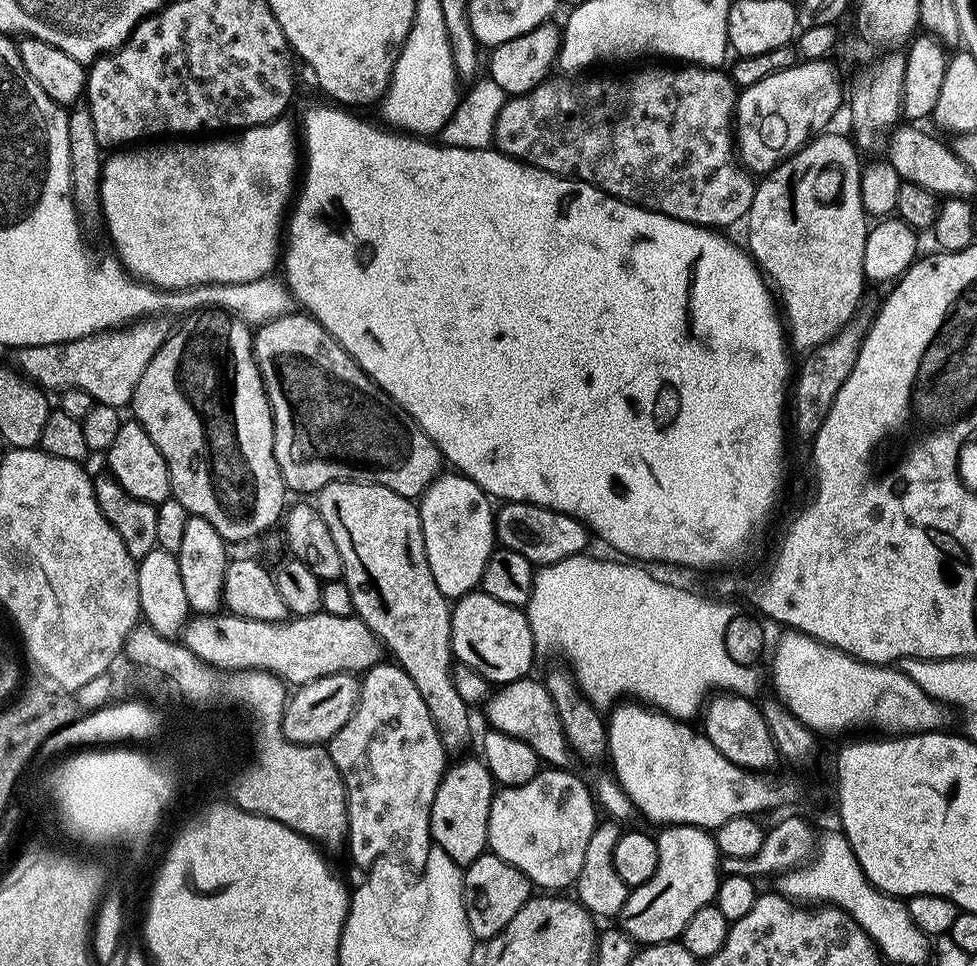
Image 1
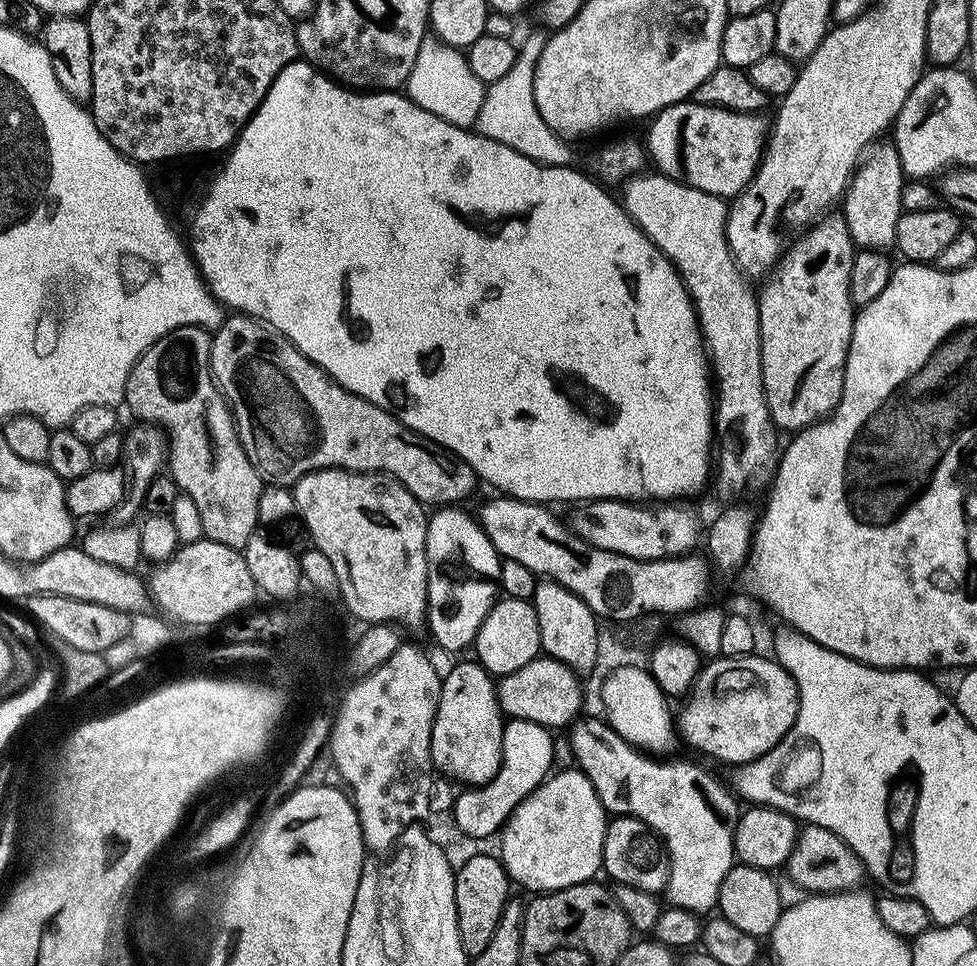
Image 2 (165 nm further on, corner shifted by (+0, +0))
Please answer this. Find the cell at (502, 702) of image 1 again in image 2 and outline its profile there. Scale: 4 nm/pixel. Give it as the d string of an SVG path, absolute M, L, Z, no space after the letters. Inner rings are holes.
M585 715L583 718L577 719L571 725L570 731L567 733L568 744L572 747L572 756L575 767L586 774L586 778L590 778L590 782L594 786L594 790L598 794L598 798L602 802L605 813L617 816L633 816L642 822L646 822L648 827L656 833L664 842L665 848L668 850L668 862L670 864L670 874L668 875L668 886L666 889L667 903L673 908L681 908L682 910L690 910L697 914L708 914L713 911L720 903L720 891L722 890L722 882L726 878L726 874L734 866L734 853L732 851L732 830L736 826L736 818L740 815L742 808L738 803L737 797L734 795L731 787L727 783L724 784L712 772L707 772L700 764L691 764L688 760L668 760L672 758L657 758L655 755L647 752L641 752L632 744L627 744L619 734L611 728L603 719L595 716Z

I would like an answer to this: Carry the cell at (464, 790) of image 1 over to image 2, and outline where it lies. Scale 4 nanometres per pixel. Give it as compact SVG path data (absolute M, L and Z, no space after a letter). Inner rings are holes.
M472 658L454 665L449 672L443 673L440 682L440 701L430 738L432 766L437 773L445 772L446 775L461 780L464 786L489 784L498 774L498 770L502 766L502 734L506 717L500 711L500 703L496 697L496 686L497 681L492 673L484 669L483 664Z

